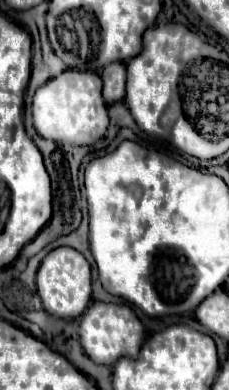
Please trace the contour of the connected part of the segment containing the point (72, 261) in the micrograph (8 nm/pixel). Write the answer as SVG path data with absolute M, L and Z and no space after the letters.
M59 246L51 250L37 272L37 292L45 310L59 318L77 318L92 301L92 275L91 266L85 256L73 248Z

